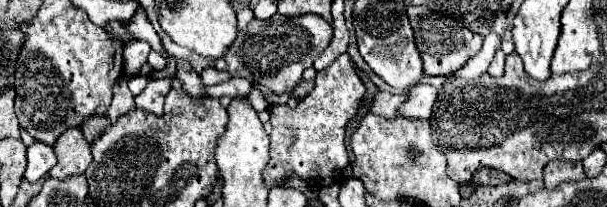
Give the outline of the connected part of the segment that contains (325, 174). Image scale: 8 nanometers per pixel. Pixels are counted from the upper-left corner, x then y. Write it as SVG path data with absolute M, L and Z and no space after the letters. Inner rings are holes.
M341 54L331 66L317 72L315 88L303 100L299 100L295 108L287 110L287 106L271 106L271 160L263 170L267 188L277 186L289 172L297 172L301 178L315 182L315 188L335 182L339 172L349 164L345 150L345 126L357 114L363 96L365 86L361 78L357 76L349 56ZM293 134L297 134L297 140L293 140Z

